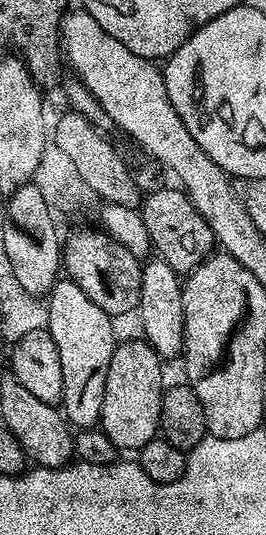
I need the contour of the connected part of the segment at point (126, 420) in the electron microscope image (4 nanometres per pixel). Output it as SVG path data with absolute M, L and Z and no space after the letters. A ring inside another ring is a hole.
M143 338L117 342L114 357L110 357L110 370L106 372L106 393L102 397L99 430L114 441L121 451L139 452L160 429L160 406L166 380L160 372L162 360Z

